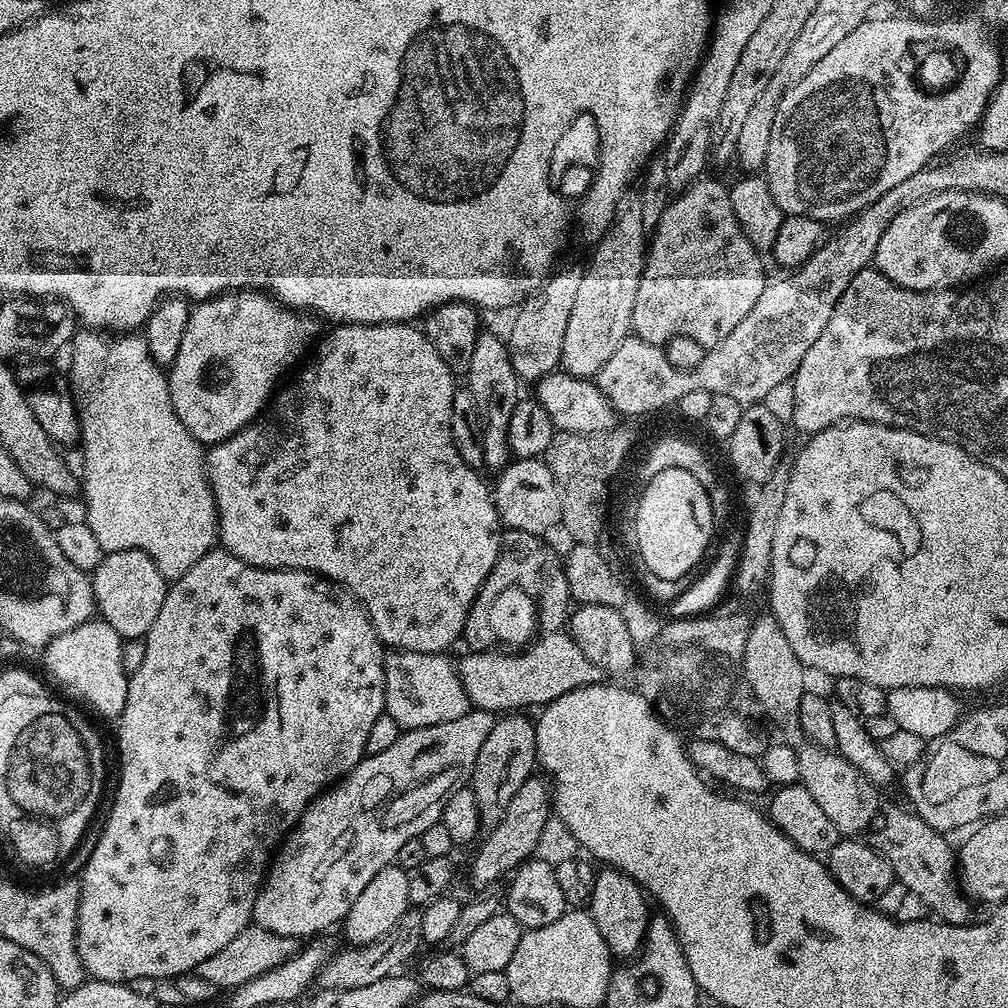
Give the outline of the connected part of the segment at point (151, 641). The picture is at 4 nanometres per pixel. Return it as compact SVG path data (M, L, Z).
M223 550L207 552L182 578L171 581L166 602L162 602L162 610L158 610L158 618L154 618L154 626L150 626L148 635L143 637L146 646L146 658L138 670L130 673L128 689L126 690L126 706L118 717L120 724L120 784L116 788L114 806L108 815L106 830L102 830L102 838L98 838L98 846L94 846L94 854L90 854L90 862L86 862L84 871L80 873L80 901L78 902L78 918L76 919L76 949L78 958L82 962L85 973L93 980L105 980L106 982L127 983L133 991L146 997L157 993L155 980L164 980L167 976L179 978L191 973L199 964L206 962L210 954L218 954L222 946L234 942L242 930L253 923L252 911L256 895L260 893L262 881L270 867L270 861L277 848L280 847L285 836L291 832L292 827L300 821L300 816L308 808L308 805L325 791L329 786L336 783L344 773L348 772L355 764L363 760L366 755L366 737L370 735L374 721L386 711L384 707L384 658L386 655L385 645L380 643L376 627L372 619L368 617L360 601L348 591L347 588L333 584L332 581L317 576L315 572L298 572L295 568L255 568L238 558L234 554Z

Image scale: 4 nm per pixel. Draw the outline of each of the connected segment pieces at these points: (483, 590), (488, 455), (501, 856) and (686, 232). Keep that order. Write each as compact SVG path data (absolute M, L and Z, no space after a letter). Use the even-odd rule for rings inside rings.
M507 529L501 535L499 556L495 560L490 574L487 575L487 578L480 587L479 594L475 596L475 600L471 604L471 612L467 615L467 621L464 623L462 640L463 643L466 642L466 648L469 651L487 651L495 643L496 639L492 630L489 628L489 620L487 619L487 614L494 599L497 598L501 592L512 588L514 582L524 582L524 584L530 584L530 586L534 586L534 584L538 582L538 580L528 580L528 578L540 574L540 570L542 570L542 566L544 566L544 560L546 560L545 542L546 540L541 536L516 529Z
M488 330L481 331L478 342L474 346L474 358L470 358L470 366L466 373L466 387L474 394L474 402L478 406L478 414L482 422L482 458L484 468L493 474L507 469L510 463L508 451L508 431L510 430L510 414L516 403L522 399L522 381L517 376L510 362L507 343L500 340Z
M533 774L519 787L510 804L506 806L505 816L497 825L487 829L484 841L479 841L480 849L472 860L472 884L476 890L488 890L491 884L496 884L500 879L516 871L525 860L533 855L532 852L540 844L544 836L544 827L548 824L550 816L550 788L543 784Z
M707 178L697 179L695 183L689 185L683 192L679 193L675 198L669 199L665 207L665 212L661 216L661 221L654 233L650 236L650 243L646 248L644 257L644 269L641 272L641 281L638 282L638 294L635 295L634 310L632 318L631 331L639 339L648 343L663 346L669 340L678 338L694 338L694 342L698 342L705 350L718 346L720 342L728 334L733 333L737 329L738 322L754 307L754 302L762 295L762 290L766 283L764 277L764 260L758 249L751 244L750 239L743 232L742 226L735 217L734 207L731 206L731 200L728 197L729 189L722 186L716 180L706 180Z

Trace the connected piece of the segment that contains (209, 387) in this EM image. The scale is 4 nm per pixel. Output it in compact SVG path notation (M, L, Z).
M229 290L220 293L219 296L213 296L210 300L199 301L189 311L188 321L182 334L182 346L178 346L178 358L174 358L174 362L167 369L166 375L168 377L168 389L170 390L170 402L182 422L182 426L186 426L186 430L190 430L190 434L196 439L197 444L211 446L222 442L226 438L230 438L234 434L241 432L245 426L253 423L259 417L277 391L278 385L285 379L283 376L287 374L288 368L294 367L293 369L295 369L305 359L304 351L308 347L311 349L317 343L316 323L318 323L318 320L315 315L309 314L304 310L285 306L275 296L264 290Z

